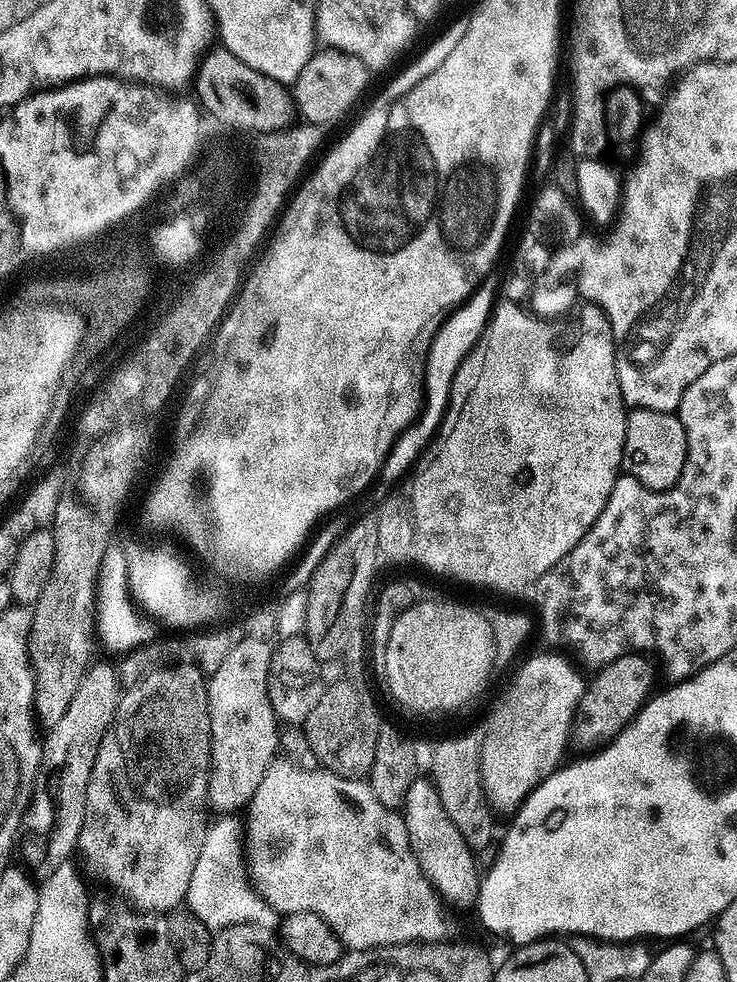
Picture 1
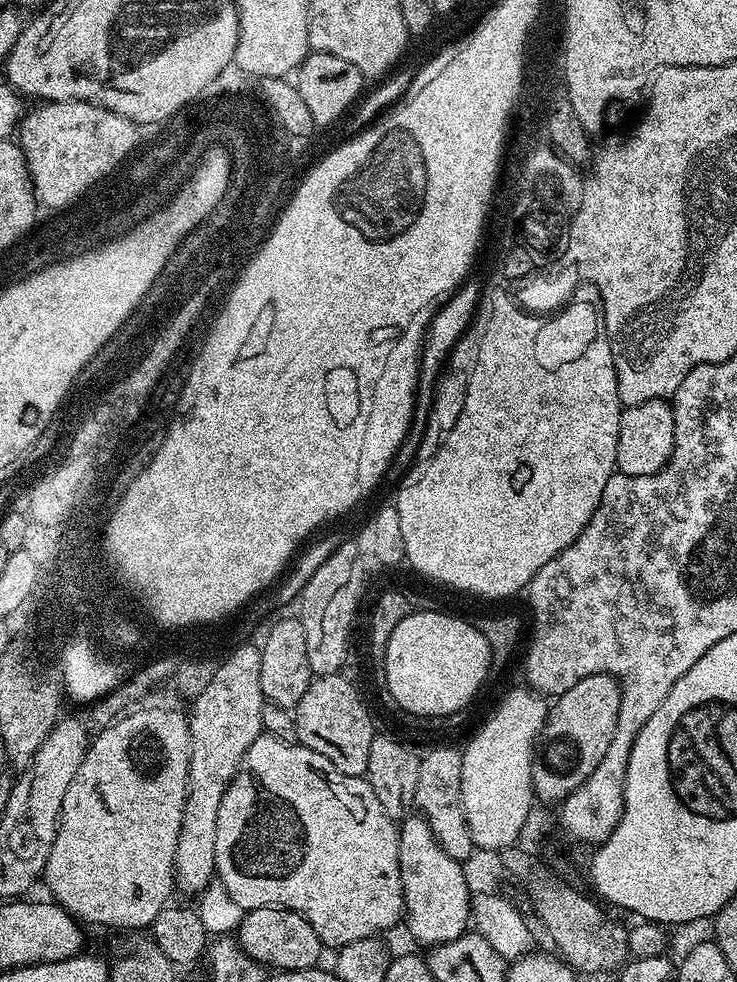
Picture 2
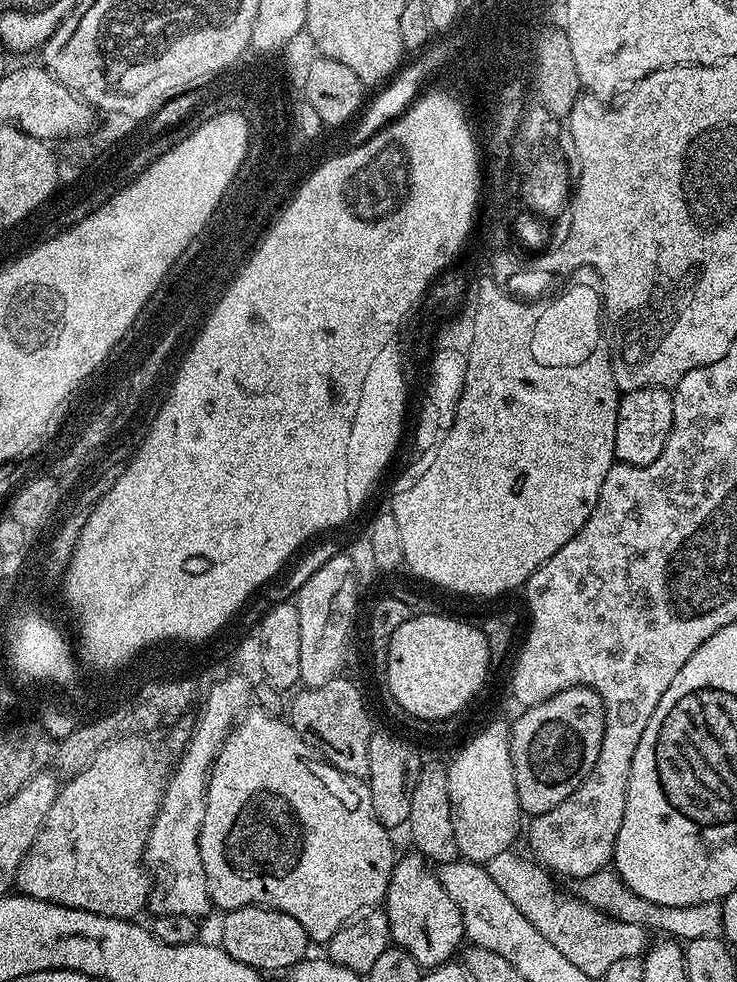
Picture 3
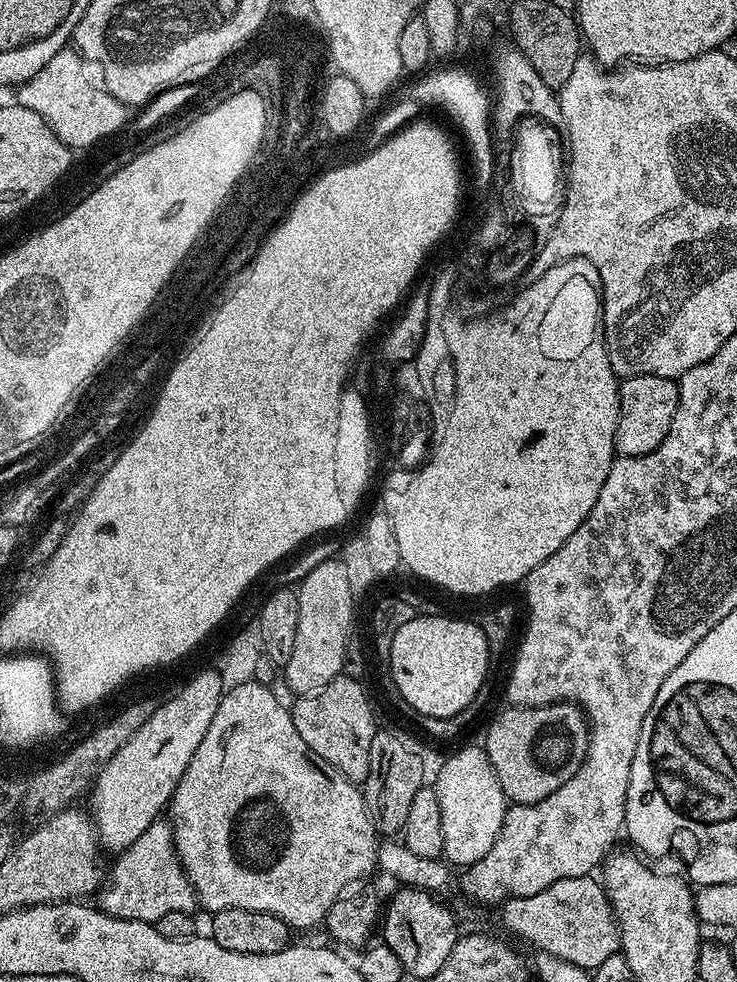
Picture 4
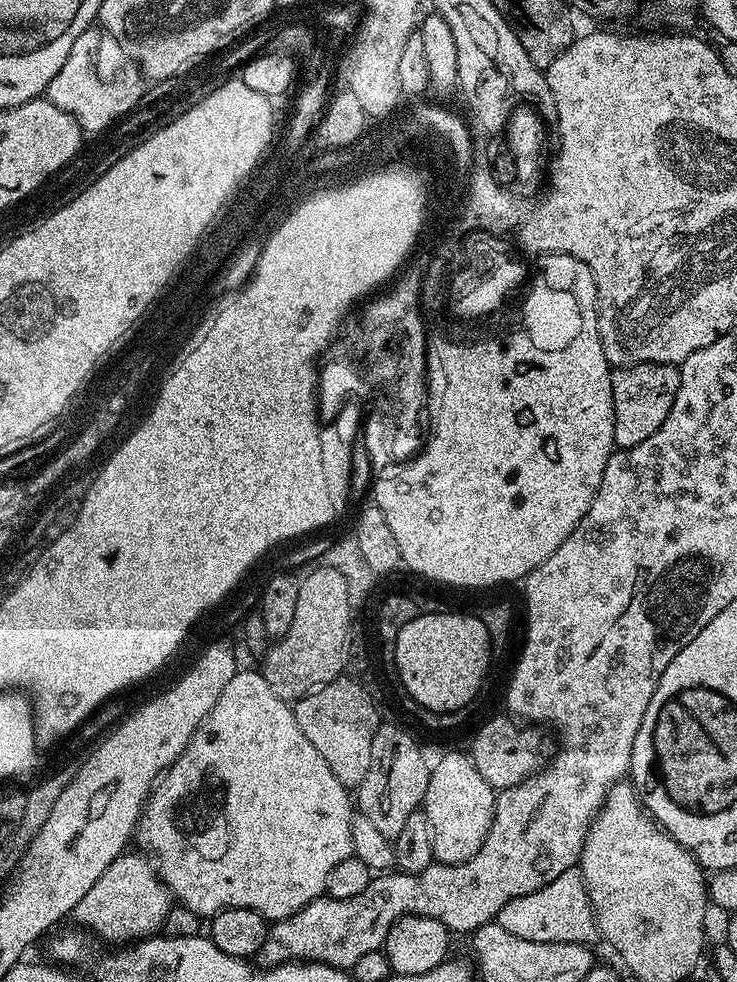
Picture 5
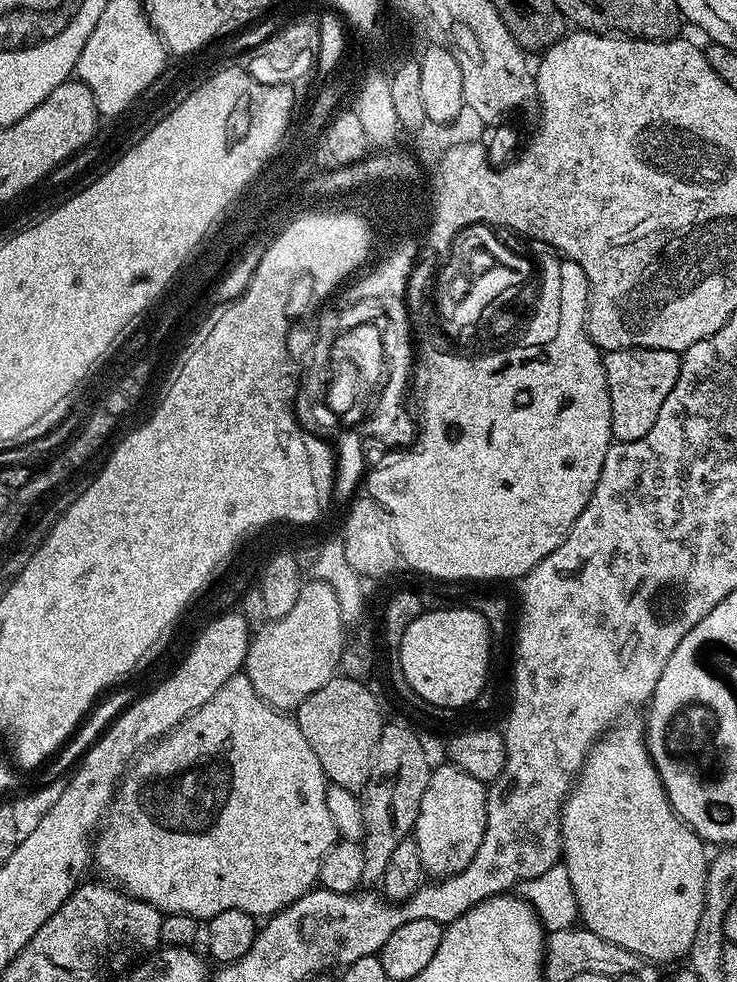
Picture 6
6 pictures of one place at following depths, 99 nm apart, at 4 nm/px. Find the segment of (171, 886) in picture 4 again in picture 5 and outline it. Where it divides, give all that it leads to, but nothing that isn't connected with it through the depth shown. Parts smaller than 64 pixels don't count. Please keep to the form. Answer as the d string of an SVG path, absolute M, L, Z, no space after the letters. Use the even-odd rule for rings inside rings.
M125 854L110 862L102 878L90 886L89 892L71 914L71 919L81 929L87 930L93 937L96 935L109 940L112 946L124 946L157 935L164 927L166 914L174 906L174 897L161 880L153 861L147 855L139 855Z

